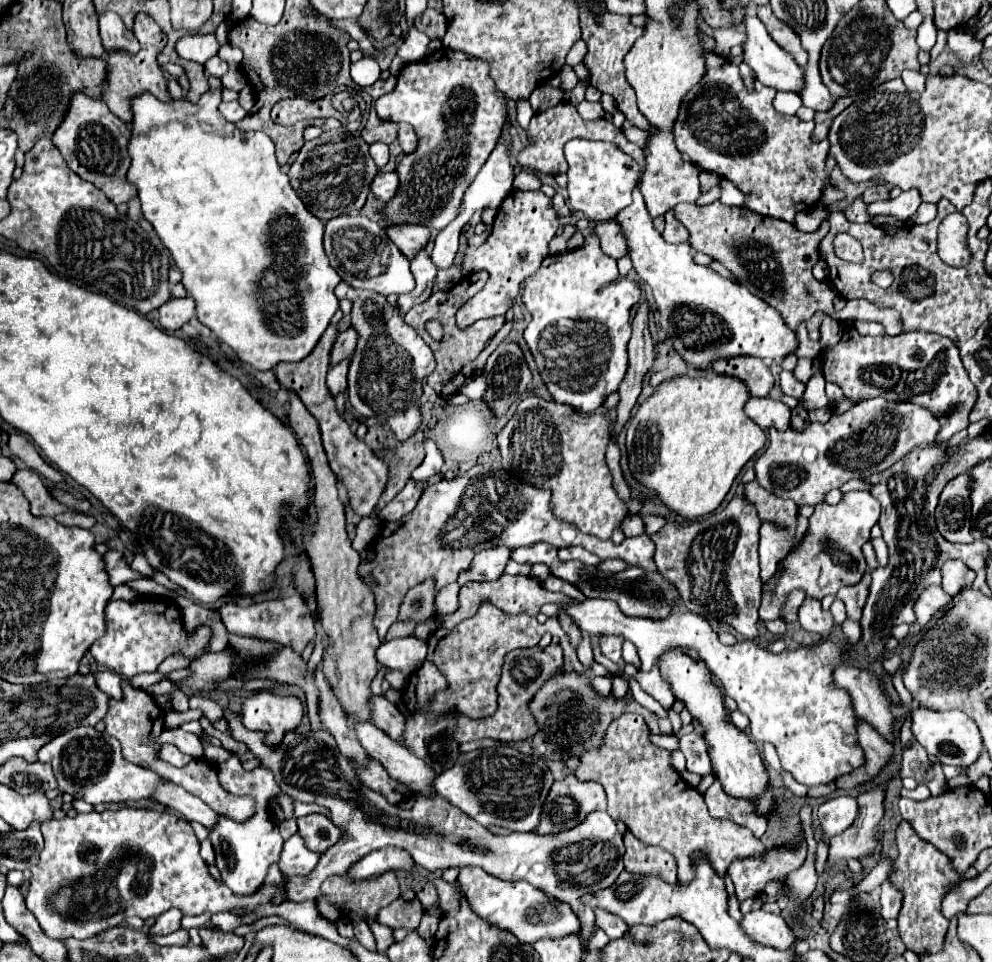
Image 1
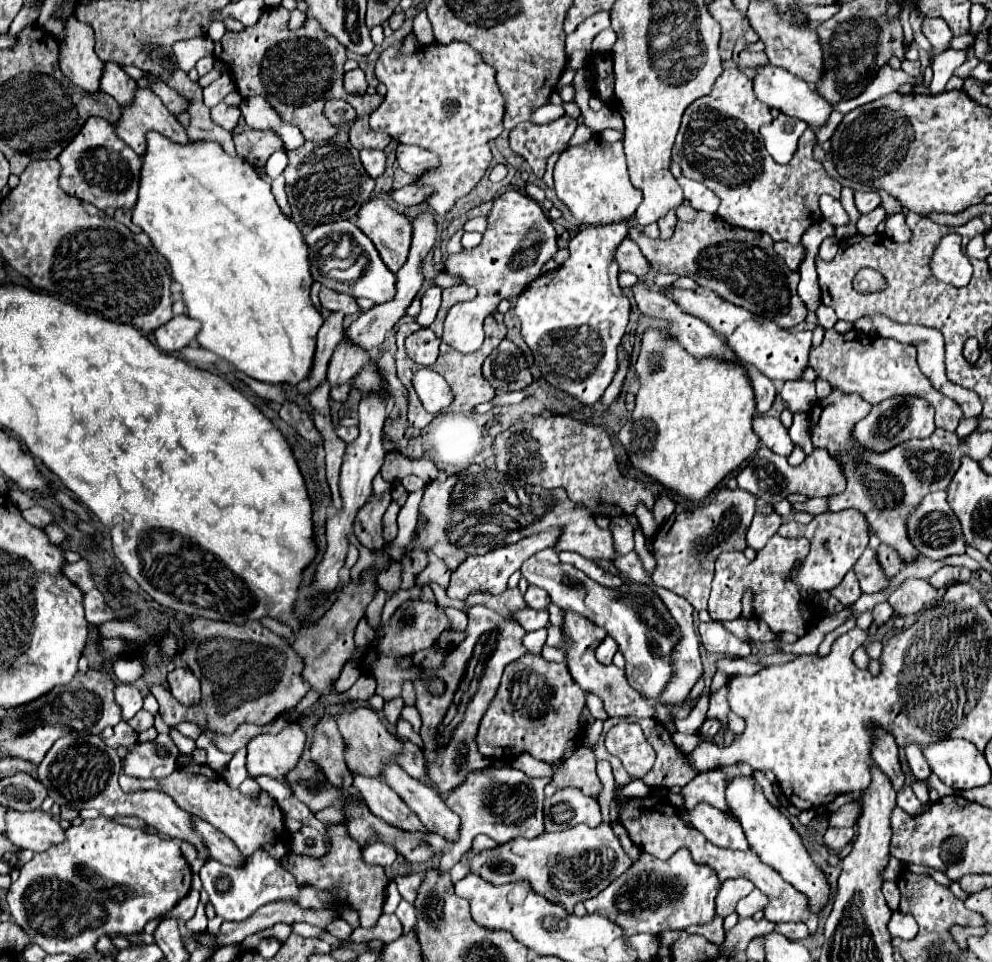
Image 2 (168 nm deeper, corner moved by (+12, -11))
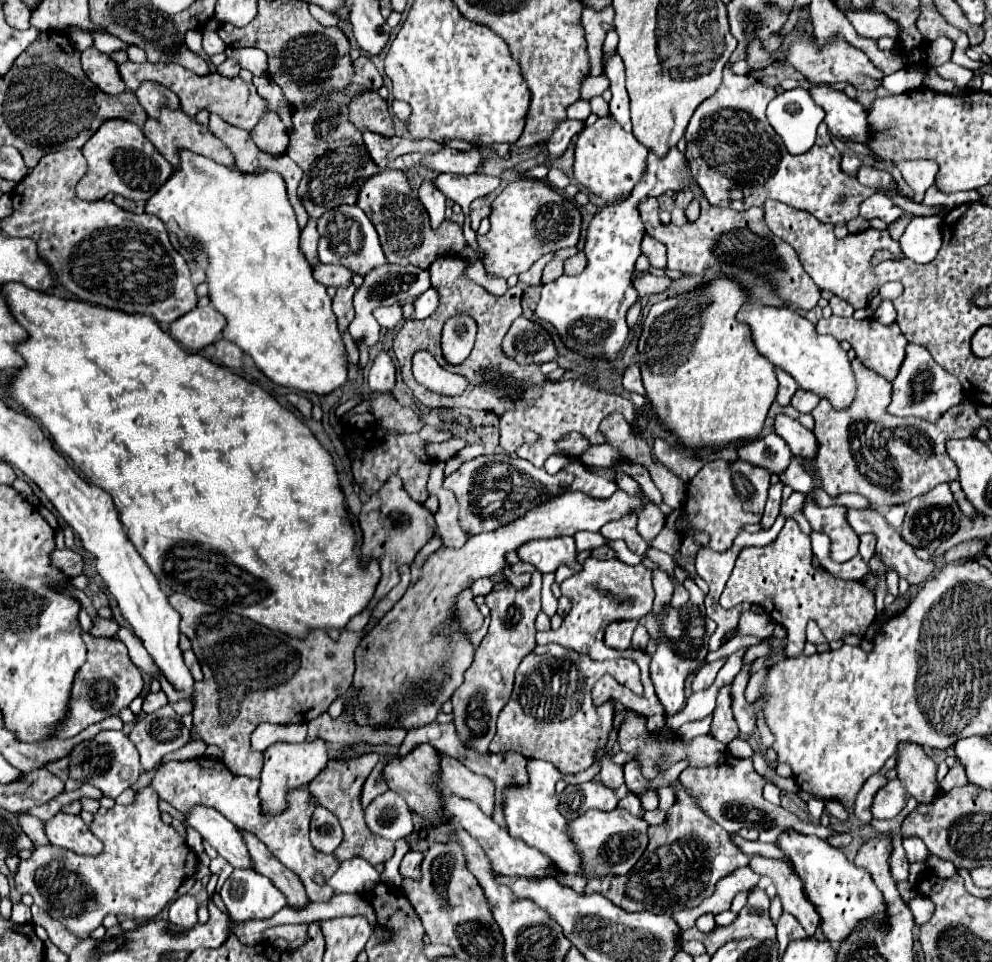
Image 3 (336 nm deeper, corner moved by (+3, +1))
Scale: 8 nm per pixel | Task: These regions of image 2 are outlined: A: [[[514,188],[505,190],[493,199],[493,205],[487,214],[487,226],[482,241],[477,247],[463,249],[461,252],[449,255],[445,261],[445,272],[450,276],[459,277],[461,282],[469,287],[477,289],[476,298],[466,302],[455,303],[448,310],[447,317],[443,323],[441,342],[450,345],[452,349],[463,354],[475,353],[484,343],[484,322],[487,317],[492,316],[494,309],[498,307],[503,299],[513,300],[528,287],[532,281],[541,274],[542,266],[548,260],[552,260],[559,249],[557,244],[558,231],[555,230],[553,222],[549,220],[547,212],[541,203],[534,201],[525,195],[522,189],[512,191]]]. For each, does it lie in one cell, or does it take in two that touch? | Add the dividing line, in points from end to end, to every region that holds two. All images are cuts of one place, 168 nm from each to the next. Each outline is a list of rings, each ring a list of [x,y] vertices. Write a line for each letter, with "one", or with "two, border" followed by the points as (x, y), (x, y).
A: one

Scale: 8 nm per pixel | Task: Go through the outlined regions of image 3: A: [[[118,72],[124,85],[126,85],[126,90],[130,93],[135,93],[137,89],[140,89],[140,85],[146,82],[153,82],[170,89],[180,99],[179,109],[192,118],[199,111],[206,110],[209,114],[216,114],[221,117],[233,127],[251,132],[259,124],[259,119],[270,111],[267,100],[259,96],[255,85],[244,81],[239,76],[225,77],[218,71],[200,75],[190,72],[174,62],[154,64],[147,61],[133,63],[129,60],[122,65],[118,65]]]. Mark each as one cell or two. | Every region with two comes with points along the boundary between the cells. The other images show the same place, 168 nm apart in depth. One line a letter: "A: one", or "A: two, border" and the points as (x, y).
A: one

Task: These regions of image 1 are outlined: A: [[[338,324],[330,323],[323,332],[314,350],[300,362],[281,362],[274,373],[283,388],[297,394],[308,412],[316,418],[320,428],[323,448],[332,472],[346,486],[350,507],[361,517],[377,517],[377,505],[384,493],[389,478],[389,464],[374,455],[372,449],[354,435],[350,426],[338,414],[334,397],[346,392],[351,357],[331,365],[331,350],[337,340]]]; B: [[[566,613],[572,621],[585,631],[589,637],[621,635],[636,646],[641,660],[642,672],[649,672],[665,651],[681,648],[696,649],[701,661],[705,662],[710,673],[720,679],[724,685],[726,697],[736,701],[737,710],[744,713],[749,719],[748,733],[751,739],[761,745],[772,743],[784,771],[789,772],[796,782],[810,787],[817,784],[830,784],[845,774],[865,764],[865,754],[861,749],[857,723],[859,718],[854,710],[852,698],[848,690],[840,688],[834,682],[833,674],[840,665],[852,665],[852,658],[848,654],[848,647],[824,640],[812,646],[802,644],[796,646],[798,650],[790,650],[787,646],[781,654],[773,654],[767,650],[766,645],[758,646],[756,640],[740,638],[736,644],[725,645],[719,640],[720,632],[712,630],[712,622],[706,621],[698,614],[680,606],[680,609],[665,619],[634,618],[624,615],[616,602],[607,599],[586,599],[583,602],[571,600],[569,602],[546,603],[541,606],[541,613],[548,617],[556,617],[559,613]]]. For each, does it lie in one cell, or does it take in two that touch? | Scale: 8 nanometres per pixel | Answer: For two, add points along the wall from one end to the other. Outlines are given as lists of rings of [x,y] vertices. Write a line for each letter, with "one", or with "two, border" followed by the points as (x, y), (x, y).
A: two, border (331, 365), (326, 375), (326, 384), (334, 396)
B: one

